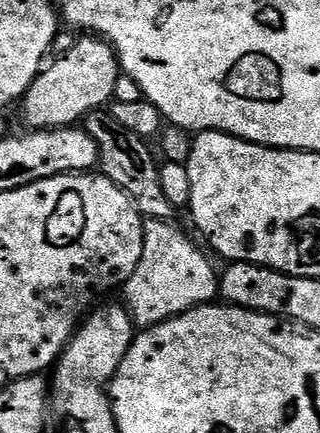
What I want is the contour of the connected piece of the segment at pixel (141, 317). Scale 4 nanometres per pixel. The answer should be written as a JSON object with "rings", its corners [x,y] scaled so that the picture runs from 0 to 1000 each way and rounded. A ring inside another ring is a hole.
{"rings":[[[525,508],[453,510],[444,600],[431,600],[419,637],[406,637],[406,647],[381,663],[394,714],[413,727],[416,746],[438,758],[491,753],[519,739],[553,734],[569,721],[603,716],[613,707],[647,707],[688,677],[681,624],[672,624],[659,600],[556,524],[534,522],[538,517]]]}

